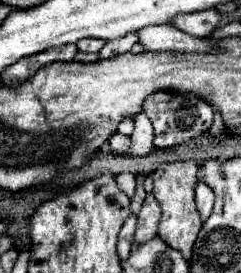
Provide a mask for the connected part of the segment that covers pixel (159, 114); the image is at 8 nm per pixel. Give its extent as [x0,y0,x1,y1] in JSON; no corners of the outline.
[142,89,214,147]

